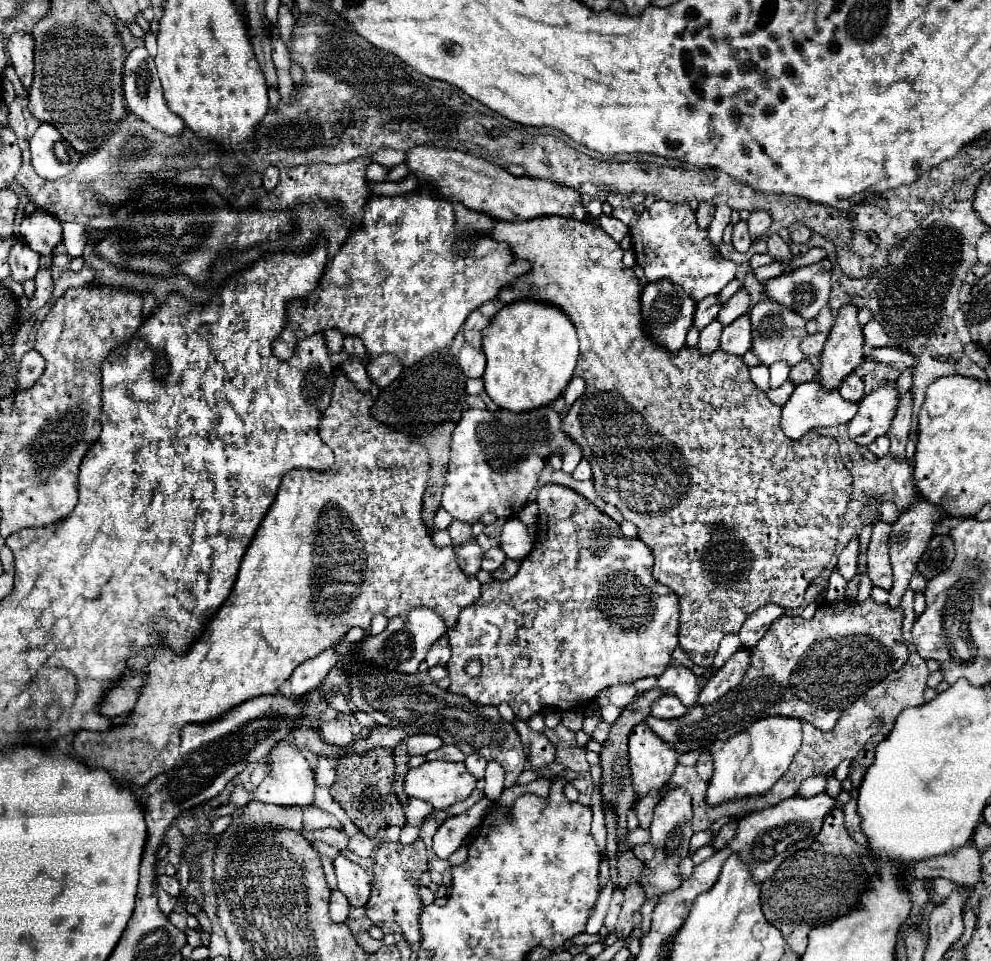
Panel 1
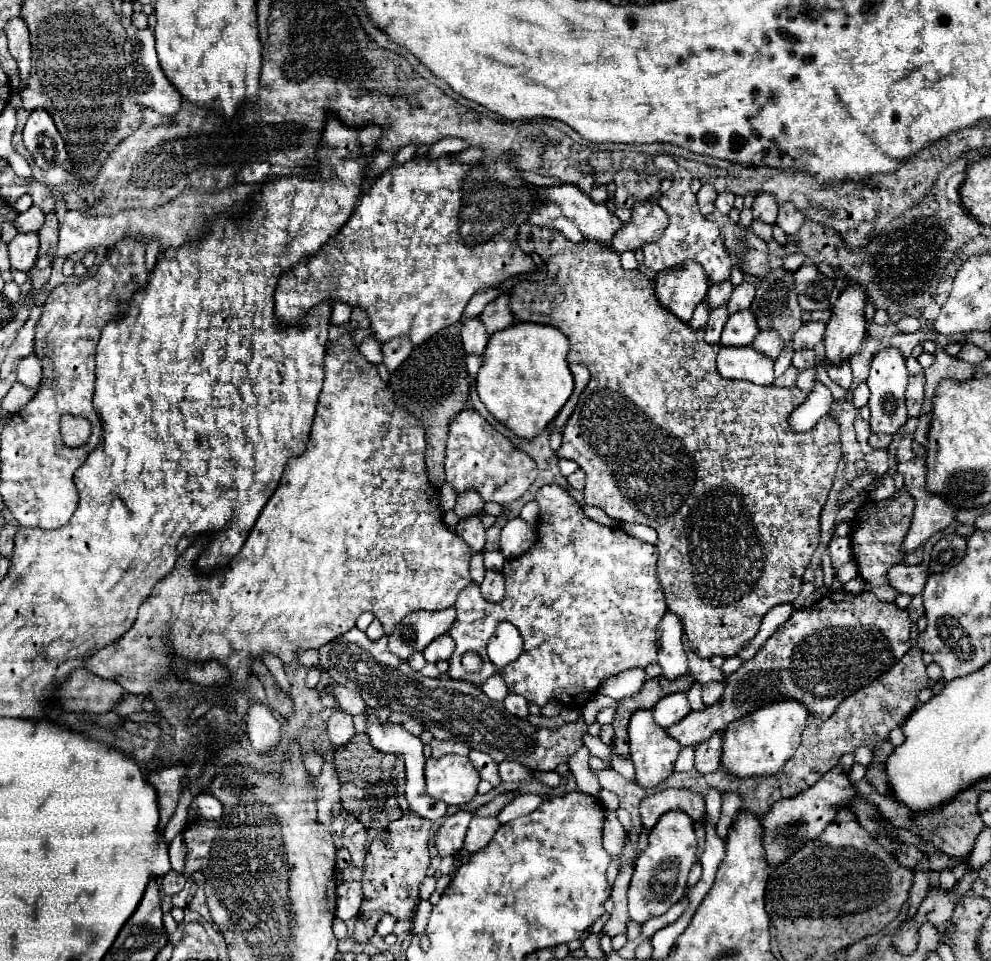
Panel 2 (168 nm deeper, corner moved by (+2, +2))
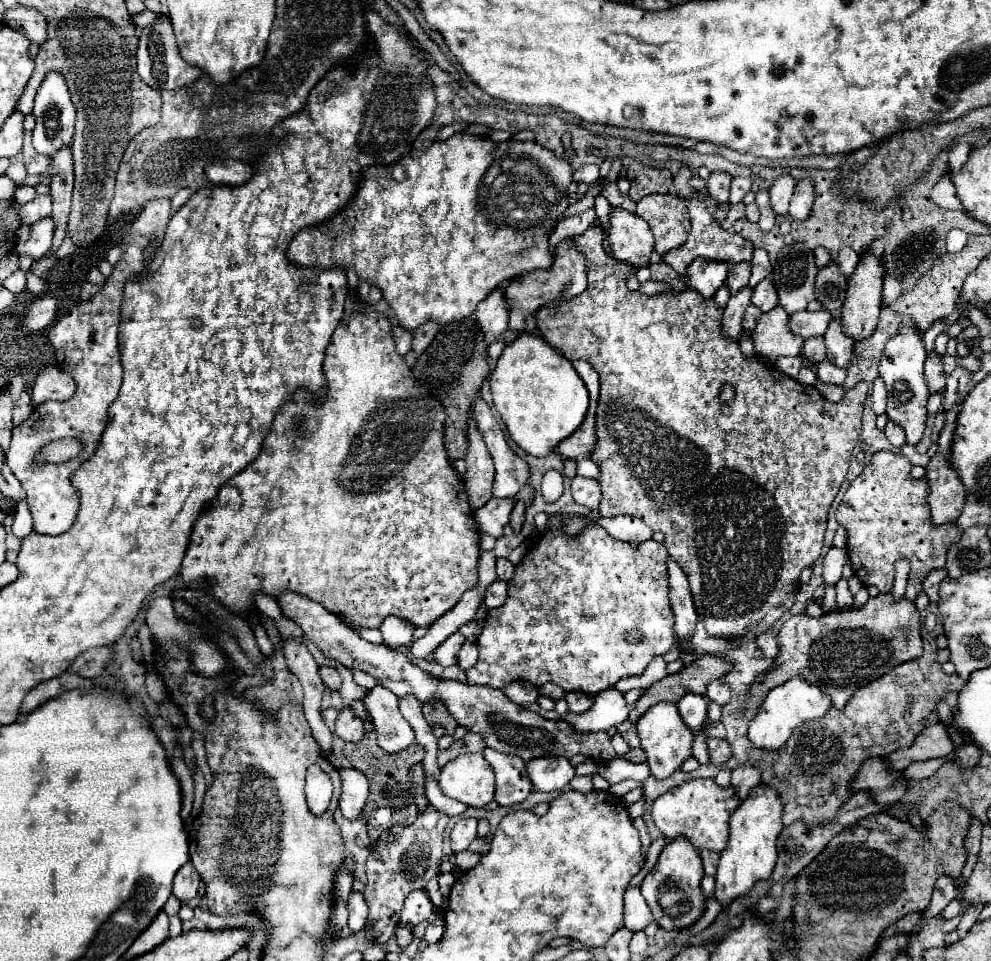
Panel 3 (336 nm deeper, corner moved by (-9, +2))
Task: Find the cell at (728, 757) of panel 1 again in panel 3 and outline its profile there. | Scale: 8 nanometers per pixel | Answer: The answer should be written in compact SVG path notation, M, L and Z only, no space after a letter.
M794 676L786 684L776 686L768 692L764 704L760 706L754 720L750 722L748 738L756 748L764 748L764 750L782 748L786 744L786 740L790 738L794 728L798 728L806 720L814 720L814 718L824 716L830 706L832 706L830 696L826 696L818 686L808 684L802 676Z

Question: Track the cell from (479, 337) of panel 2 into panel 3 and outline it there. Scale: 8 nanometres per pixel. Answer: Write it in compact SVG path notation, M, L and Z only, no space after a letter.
M502 288L490 292L476 308L478 322L488 340L496 340L508 326L508 306Z

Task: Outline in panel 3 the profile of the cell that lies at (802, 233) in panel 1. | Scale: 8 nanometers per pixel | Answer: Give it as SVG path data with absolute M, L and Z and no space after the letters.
M804 176L798 180L792 202L790 202L790 216L794 220L806 220L814 204L814 182L810 176Z

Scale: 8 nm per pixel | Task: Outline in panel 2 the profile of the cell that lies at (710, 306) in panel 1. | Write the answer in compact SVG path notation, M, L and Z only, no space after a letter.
M725 280L725 282L721 282L721 284L713 284L713 288L709 288L707 300L705 300L705 302L709 304L709 310L727 304L727 300L729 300L729 296L731 296L731 290L733 290L733 286L731 286L729 280Z

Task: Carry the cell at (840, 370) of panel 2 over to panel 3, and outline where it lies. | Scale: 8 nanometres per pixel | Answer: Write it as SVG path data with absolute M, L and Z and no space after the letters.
M832 318L830 320L828 330L824 334L824 340L826 340L828 360L832 360L834 364L840 364L840 368L846 368L848 360L852 358L852 344L854 344L854 340L844 334L840 318Z

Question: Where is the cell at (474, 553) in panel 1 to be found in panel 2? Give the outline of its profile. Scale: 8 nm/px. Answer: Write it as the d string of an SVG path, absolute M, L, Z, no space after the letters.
M471 516L469 520L461 520L455 528L457 536L461 536L467 546L471 548L471 552L483 552L485 546L485 528L479 520L479 516Z

